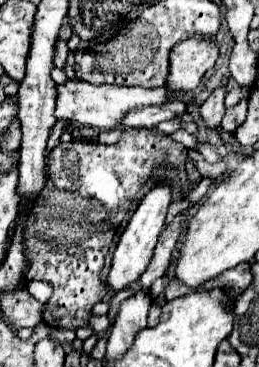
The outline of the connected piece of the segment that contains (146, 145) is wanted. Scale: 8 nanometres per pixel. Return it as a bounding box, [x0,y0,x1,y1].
[24,128,190,330]

